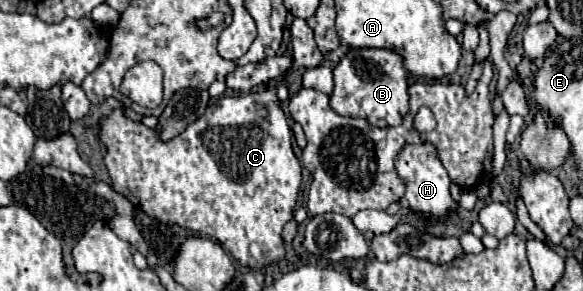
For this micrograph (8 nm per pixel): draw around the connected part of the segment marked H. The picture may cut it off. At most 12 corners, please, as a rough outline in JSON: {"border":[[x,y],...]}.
{"border":[[410,144],[396,160],[400,204],[438,220],[456,210],[434,146]]}

